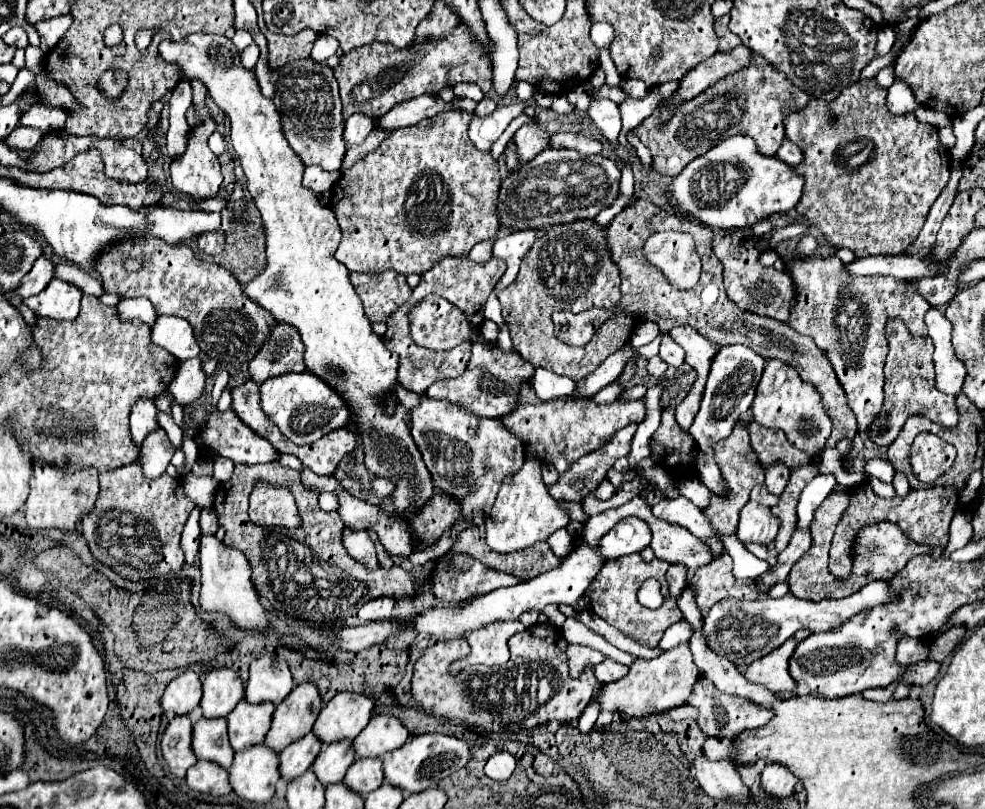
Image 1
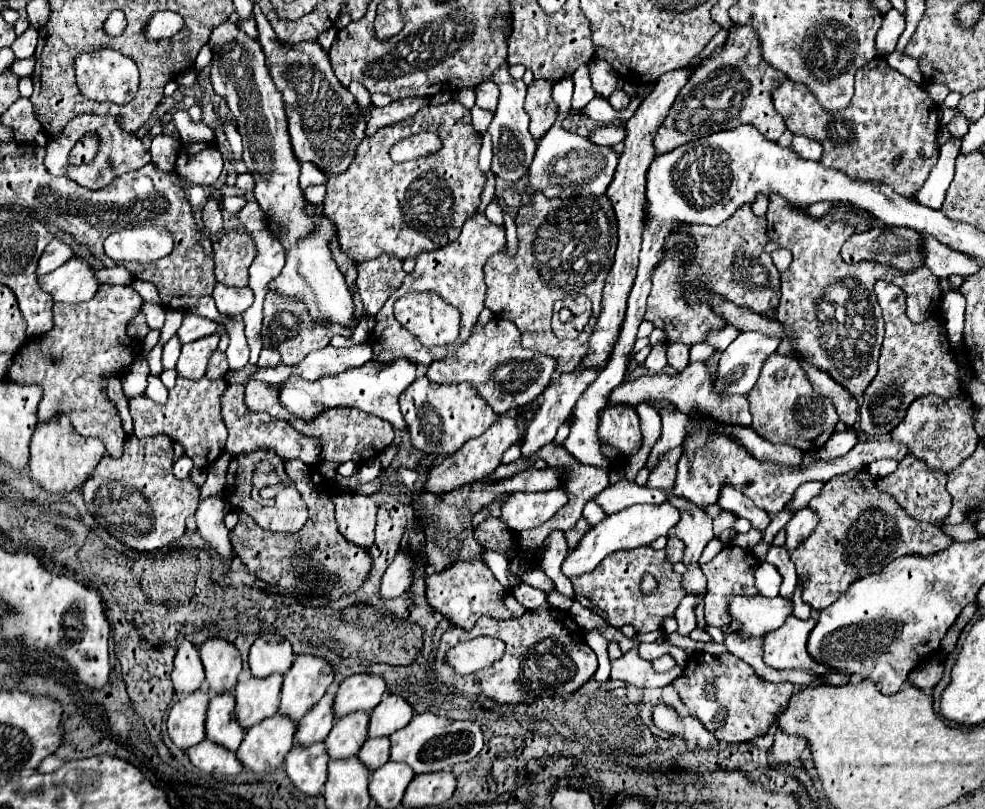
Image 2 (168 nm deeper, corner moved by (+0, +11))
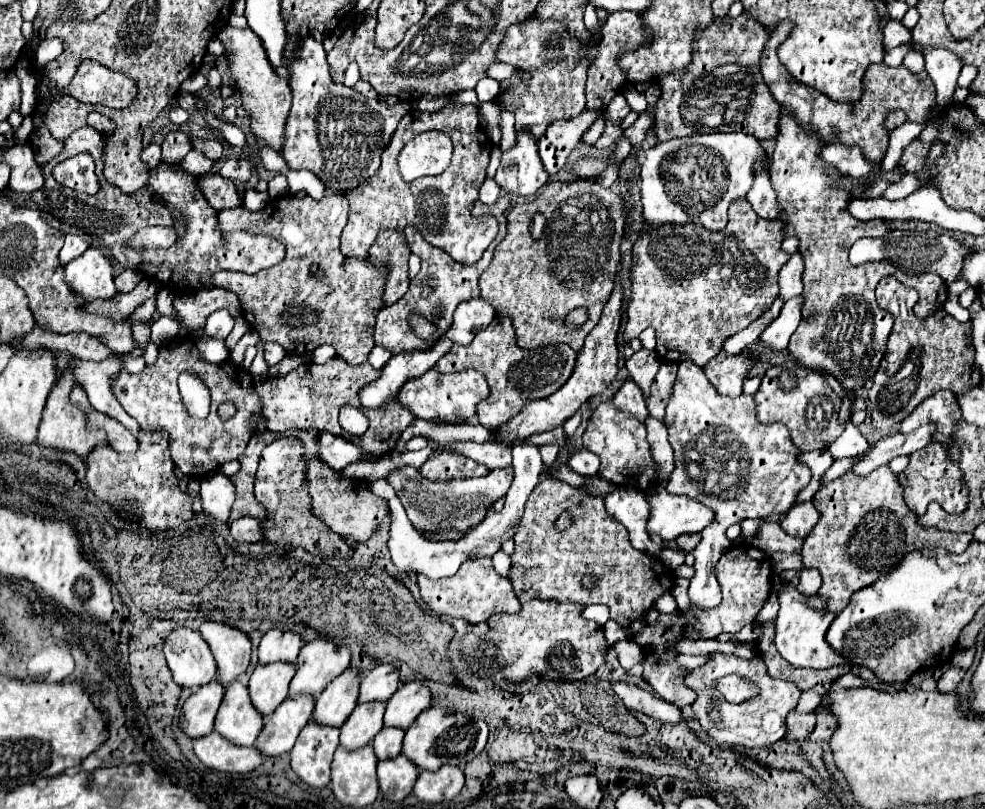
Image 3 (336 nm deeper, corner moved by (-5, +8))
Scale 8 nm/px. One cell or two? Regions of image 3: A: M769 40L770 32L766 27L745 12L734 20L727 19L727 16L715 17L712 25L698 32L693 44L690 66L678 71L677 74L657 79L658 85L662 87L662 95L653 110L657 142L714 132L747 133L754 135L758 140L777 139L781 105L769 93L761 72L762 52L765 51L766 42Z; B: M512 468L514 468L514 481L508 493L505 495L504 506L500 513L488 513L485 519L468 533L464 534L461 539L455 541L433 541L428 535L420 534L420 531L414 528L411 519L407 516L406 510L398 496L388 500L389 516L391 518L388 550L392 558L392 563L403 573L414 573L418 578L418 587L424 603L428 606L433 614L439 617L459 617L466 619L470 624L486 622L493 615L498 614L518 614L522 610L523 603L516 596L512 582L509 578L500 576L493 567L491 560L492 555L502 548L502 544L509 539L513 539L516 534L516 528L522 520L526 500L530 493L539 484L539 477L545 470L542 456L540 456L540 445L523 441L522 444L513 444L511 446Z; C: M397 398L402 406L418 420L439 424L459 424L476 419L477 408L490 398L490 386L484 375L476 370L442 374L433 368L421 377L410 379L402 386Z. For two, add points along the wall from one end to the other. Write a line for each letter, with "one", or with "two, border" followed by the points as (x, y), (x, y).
A: one
B: two, border (490, 558), (466, 560), (450, 576), (434, 579), (420, 573), (417, 576)
C: one

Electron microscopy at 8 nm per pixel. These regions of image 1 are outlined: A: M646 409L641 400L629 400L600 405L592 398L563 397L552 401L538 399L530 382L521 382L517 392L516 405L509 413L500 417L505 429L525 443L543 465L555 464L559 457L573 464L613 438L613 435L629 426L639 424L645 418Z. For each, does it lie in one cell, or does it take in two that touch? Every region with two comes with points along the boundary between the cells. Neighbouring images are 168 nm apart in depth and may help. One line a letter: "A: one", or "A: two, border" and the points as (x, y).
A: one

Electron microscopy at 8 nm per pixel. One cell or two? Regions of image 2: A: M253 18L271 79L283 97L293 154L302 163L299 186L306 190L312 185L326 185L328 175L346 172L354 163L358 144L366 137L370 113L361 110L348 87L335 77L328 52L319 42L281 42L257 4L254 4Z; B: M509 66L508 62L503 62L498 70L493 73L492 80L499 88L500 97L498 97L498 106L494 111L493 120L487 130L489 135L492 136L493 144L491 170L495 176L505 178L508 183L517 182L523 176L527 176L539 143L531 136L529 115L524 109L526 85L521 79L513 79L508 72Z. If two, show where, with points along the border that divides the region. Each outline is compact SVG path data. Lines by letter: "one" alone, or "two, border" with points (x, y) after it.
A: two, border (302, 163), (305, 161), (311, 162), (328, 174)
B: one

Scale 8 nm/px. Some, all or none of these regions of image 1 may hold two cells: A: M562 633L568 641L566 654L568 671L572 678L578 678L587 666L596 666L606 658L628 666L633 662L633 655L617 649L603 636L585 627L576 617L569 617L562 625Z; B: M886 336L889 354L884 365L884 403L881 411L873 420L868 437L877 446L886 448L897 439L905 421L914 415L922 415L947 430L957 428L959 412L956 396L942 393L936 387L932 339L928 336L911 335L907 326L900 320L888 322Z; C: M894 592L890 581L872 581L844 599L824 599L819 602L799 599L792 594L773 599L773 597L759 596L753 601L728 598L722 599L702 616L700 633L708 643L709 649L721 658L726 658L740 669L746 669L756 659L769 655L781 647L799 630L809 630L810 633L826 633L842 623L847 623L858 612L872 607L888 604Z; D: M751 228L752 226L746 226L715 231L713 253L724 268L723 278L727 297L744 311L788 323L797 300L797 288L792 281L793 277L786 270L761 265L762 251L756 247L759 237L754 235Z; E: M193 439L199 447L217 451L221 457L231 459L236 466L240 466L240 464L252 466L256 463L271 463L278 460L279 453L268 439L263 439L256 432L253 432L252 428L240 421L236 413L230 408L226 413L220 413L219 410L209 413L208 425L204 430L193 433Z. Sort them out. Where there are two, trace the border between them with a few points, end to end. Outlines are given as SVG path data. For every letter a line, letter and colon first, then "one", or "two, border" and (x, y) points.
A: two, border (568, 643), (584, 644), (595, 648), (605, 658)
B: one
C: one
D: one
E: one

